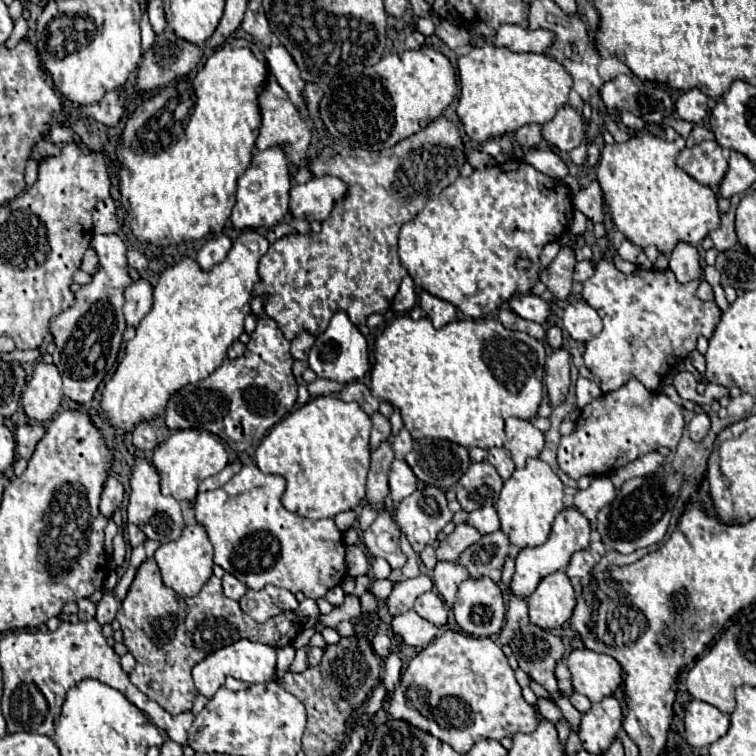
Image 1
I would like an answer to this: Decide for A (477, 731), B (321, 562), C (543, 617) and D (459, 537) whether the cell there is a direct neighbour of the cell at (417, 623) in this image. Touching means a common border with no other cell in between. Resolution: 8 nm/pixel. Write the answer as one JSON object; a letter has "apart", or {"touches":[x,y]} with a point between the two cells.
{"A":{"touches":[429,643]},"B":"apart","C":"apart","D":"apart"}

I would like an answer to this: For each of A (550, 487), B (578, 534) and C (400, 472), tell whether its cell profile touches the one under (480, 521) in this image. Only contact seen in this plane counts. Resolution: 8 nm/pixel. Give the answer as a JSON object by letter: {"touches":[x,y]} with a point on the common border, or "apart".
{"A":{"touches":[498,515]},"B":"apart","C":"apart"}

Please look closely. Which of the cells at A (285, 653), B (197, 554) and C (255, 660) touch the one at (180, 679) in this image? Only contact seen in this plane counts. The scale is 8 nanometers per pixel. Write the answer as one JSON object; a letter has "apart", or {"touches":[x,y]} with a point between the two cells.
{"A":{"touches":[284,646]},"B":{"touches":[173,589]},"C":{"touches":[223,647]}}

